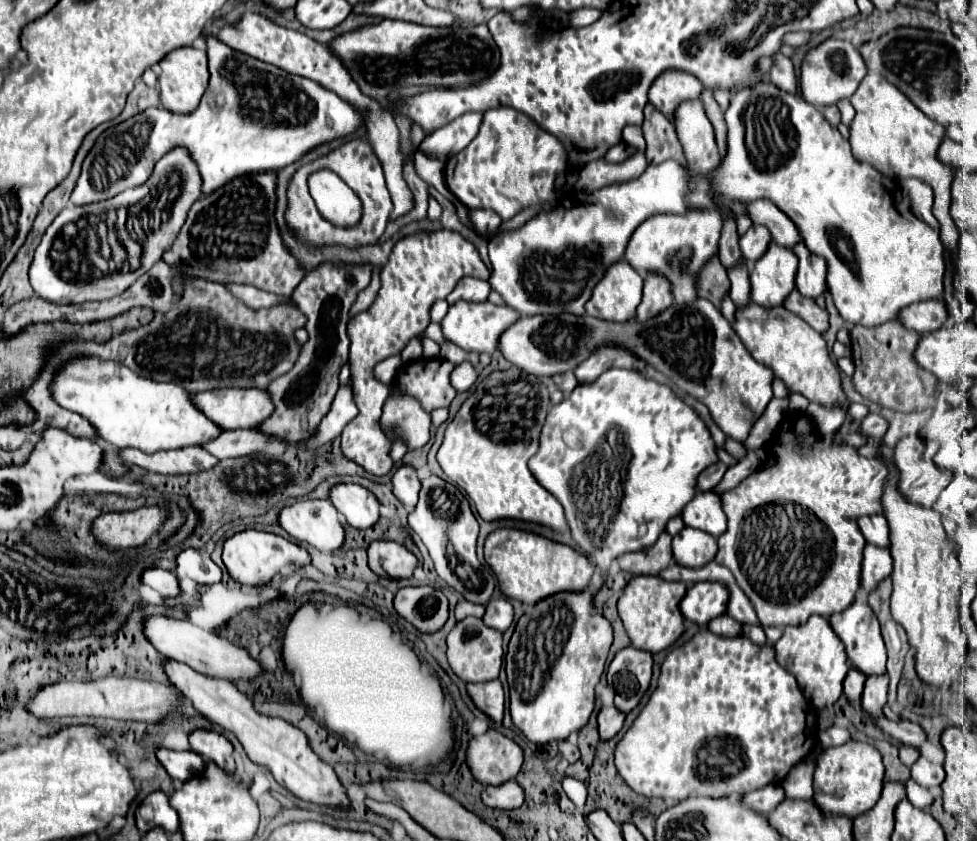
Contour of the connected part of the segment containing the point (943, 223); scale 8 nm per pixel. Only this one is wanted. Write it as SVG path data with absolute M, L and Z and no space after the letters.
M868 73L866 79L862 79L858 91L850 97L850 103L856 109L856 117L850 125L850 145L854 157L870 163L886 177L892 179L916 177L932 185L934 195L938 197L938 211L934 211L934 217L940 223L940 237L946 249L956 259L958 229L954 227L948 215L950 183L954 179L954 169L950 165L942 165L936 159L936 151L944 137L944 127L938 127L938 123L926 119L922 111L916 111L916 107L898 89L892 87L892 83L886 83L886 79L882 79L882 75Z

